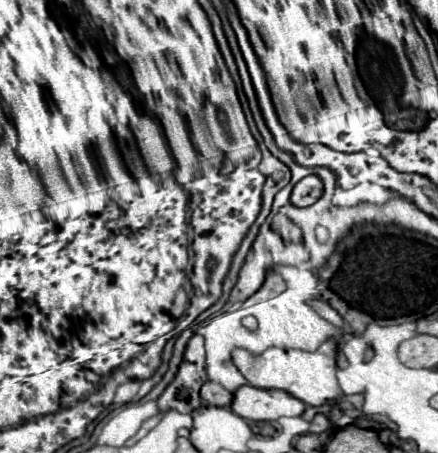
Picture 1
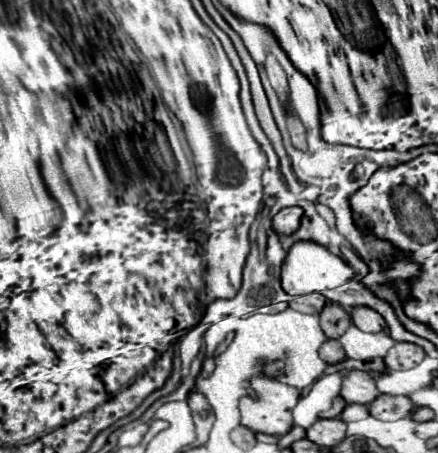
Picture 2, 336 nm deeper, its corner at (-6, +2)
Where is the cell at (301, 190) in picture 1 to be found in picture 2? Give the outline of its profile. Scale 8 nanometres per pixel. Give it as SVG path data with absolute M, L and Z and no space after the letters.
M288 206L288 208L282 208L272 218L272 226L280 234L292 234L300 226L302 216L304 216L304 210L300 206Z

